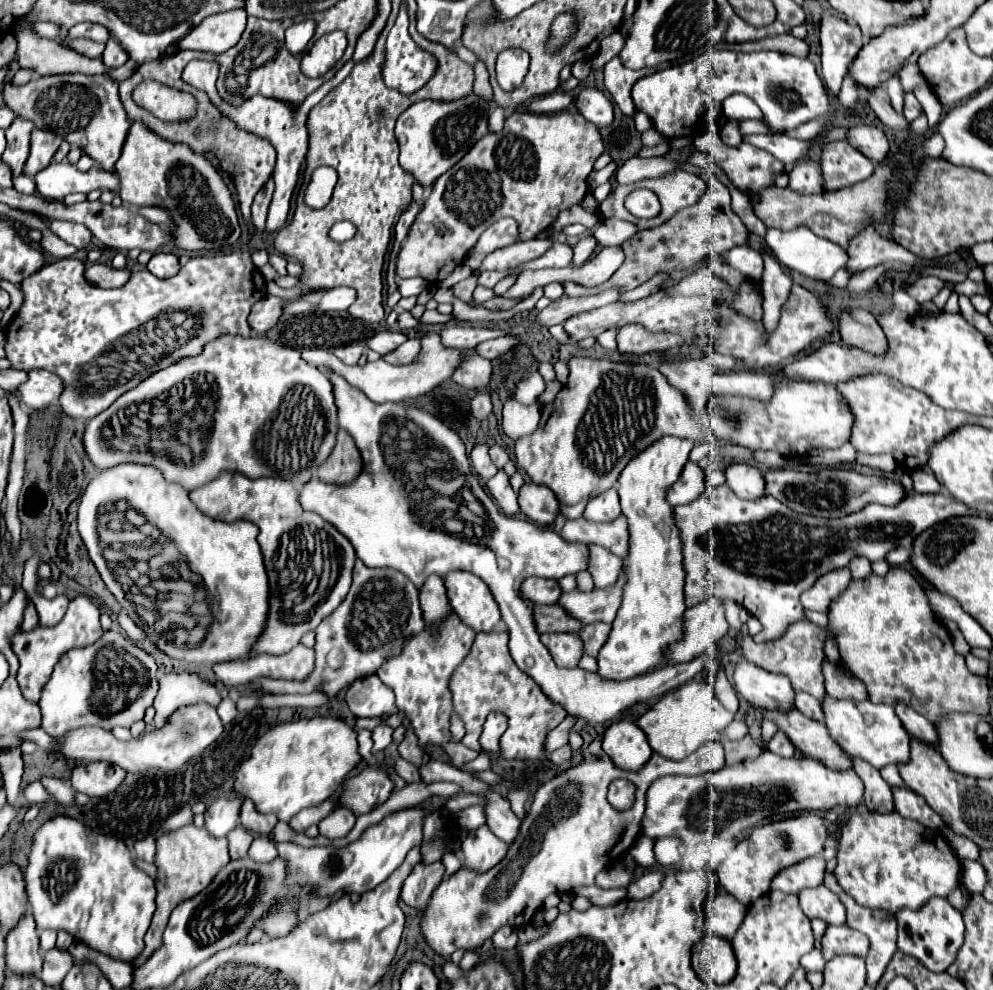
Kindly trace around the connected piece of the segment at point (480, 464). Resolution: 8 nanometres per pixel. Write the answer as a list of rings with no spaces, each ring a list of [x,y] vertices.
[[[484,444],[476,446],[476,448],[472,450],[470,458],[472,458],[474,470],[476,470],[484,480],[490,480],[490,478],[498,472],[498,468],[492,464],[492,460],[490,460],[490,456],[488,456],[488,446],[484,446]]]

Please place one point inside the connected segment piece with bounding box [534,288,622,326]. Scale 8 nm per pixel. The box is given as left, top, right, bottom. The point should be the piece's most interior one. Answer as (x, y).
(558, 312)

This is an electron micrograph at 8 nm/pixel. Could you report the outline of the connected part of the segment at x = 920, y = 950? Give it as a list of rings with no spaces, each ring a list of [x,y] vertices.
[[[932,898],[920,910],[904,908],[896,914],[896,920],[898,920],[900,952],[918,958],[932,972],[944,972],[954,962],[964,942],[964,922],[962,922],[962,914],[946,898]]]

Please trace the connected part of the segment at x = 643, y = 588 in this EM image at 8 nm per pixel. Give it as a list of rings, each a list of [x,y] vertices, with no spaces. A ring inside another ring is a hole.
[[[664,436],[622,470],[618,480],[618,494],[622,514],[628,518],[630,548],[624,558],[624,592],[616,620],[612,622],[610,638],[598,654],[596,674],[602,680],[624,680],[658,666],[662,662],[664,646],[682,636],[682,538],[674,522],[672,506],[666,502],[666,490],[674,484],[688,462],[694,440]],[[680,620],[680,628],[678,628]]]

